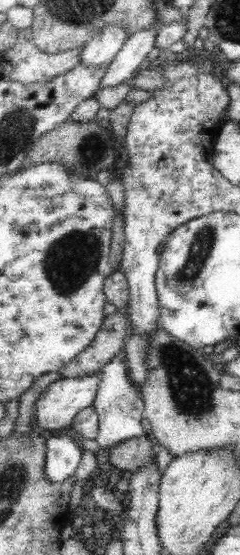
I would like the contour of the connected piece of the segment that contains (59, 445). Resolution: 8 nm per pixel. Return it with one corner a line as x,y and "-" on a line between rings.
49,435
47,447
45,447
45,461
47,461
47,481
53,485
59,485
67,479
71,479
79,465
81,465
83,453
79,451
73,437
65,435

